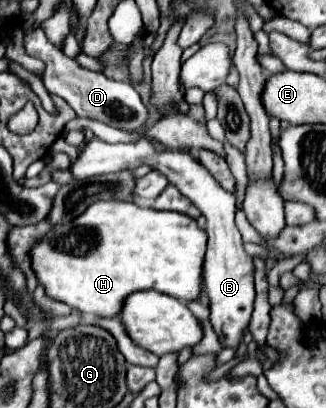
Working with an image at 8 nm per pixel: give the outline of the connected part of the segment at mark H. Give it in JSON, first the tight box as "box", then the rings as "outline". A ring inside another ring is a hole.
{"box":[32,201,206,317],"outline":[[[96,201],[94,205],[90,205],[90,209],[86,209],[86,213],[82,213],[82,217],[76,217],[70,225],[58,225],[54,227],[46,237],[42,237],[34,249],[32,249],[32,267],[38,275],[38,281],[46,287],[46,293],[58,301],[68,303],[72,309],[78,309],[84,315],[98,315],[98,317],[118,317],[124,305],[124,299],[136,291],[146,291],[146,289],[154,289],[154,291],[162,291],[166,295],[172,295],[176,299],[182,301],[196,301],[202,295],[202,261],[204,261],[204,253],[206,253],[206,233],[196,225],[196,219],[182,215],[182,213],[174,213],[174,211],[156,211],[156,209],[146,209],[146,207],[138,207],[132,201]]]}

